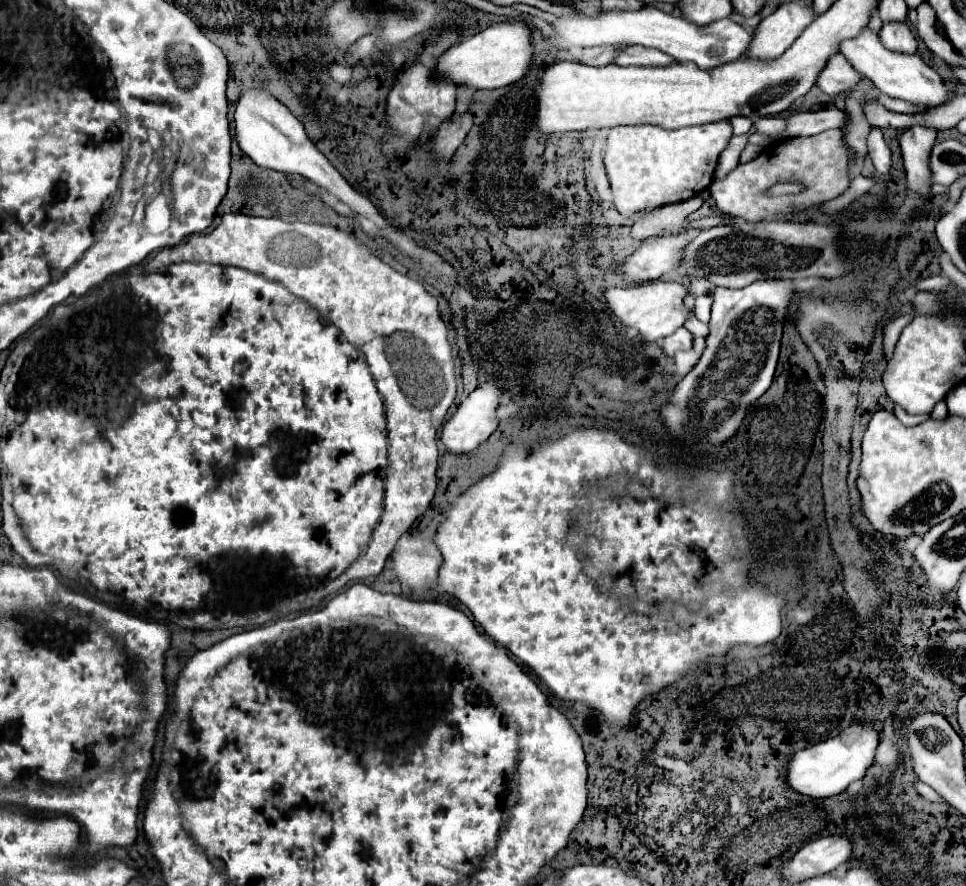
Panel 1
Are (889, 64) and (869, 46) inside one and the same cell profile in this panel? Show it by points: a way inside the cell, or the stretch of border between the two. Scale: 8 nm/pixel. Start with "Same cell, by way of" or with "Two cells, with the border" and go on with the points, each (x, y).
Same cell, by way of (880, 55)

